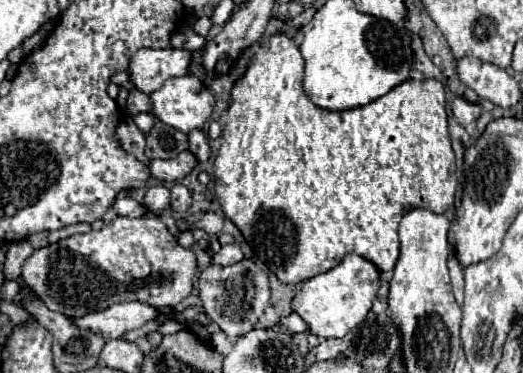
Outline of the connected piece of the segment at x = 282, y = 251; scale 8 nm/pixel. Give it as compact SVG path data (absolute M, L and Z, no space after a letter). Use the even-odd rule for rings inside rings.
M285 34L269 36L267 42L263 42L261 48L257 50L257 54L253 56L251 66L247 68L245 76L239 82L235 82L235 86L231 90L231 106L225 114L221 148L219 148L217 158L215 158L215 198L221 204L225 216L241 230L243 238L253 248L257 258L283 284L299 284L299 282L305 282L321 272L327 272L327 270L335 268L347 254L363 256L365 260L373 262L379 268L379 272L387 274L395 268L395 262L399 258L397 228L399 228L401 216L413 208L427 208L435 214L445 214L453 208L459 180L457 180L455 154L453 154L449 132L447 132L445 105L443 84L437 80L425 78L425 80L405 80L403 84L389 90L385 96L381 96L381 98L377 98L361 108L343 110L343 112L329 112L329 110L317 108L303 92L303 58L301 58L299 48Z

